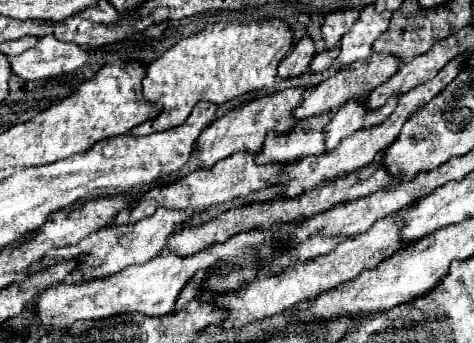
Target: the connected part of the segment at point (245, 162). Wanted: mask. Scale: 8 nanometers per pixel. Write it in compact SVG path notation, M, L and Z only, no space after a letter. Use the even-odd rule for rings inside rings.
M236 152L236 154L232 154L232 156L228 156L228 158L220 160L220 162L216 162L208 170L194 170L186 178L180 178L176 182L170 182L170 184L158 188L158 192L156 192L154 198L142 198L142 200L138 200L134 204L134 210L128 210L130 212L130 222L142 220L146 216L152 216L156 208L166 208L166 210L188 210L188 208L192 208L196 212L202 212L208 206L230 202L230 200L240 198L240 196L244 198L244 196L248 196L248 192L264 188L264 182L266 184L280 182L280 170L282 170L280 164L258 166L250 154Z

